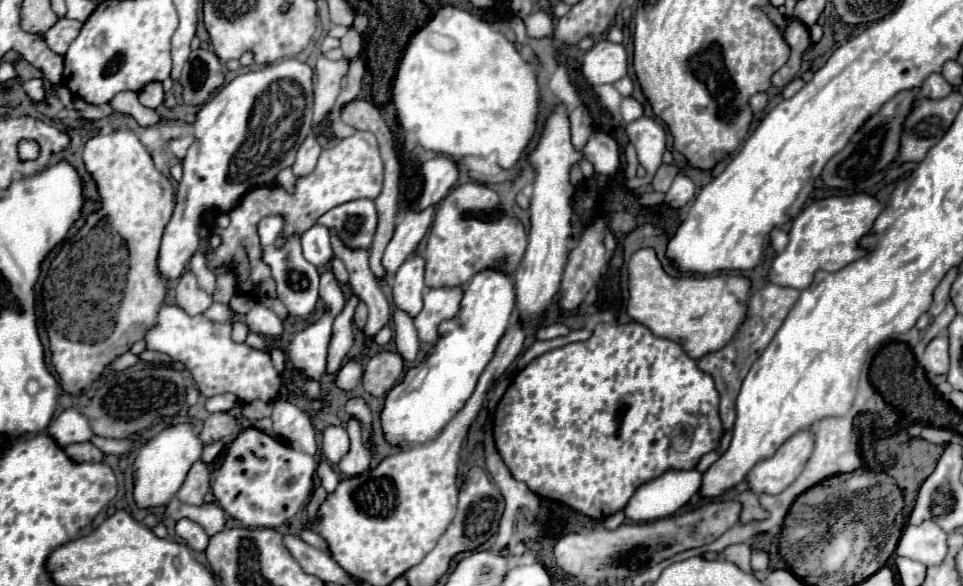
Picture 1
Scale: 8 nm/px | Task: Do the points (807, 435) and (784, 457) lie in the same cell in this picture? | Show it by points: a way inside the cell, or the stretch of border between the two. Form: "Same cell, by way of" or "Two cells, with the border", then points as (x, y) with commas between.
Same cell, by way of (796, 448)

